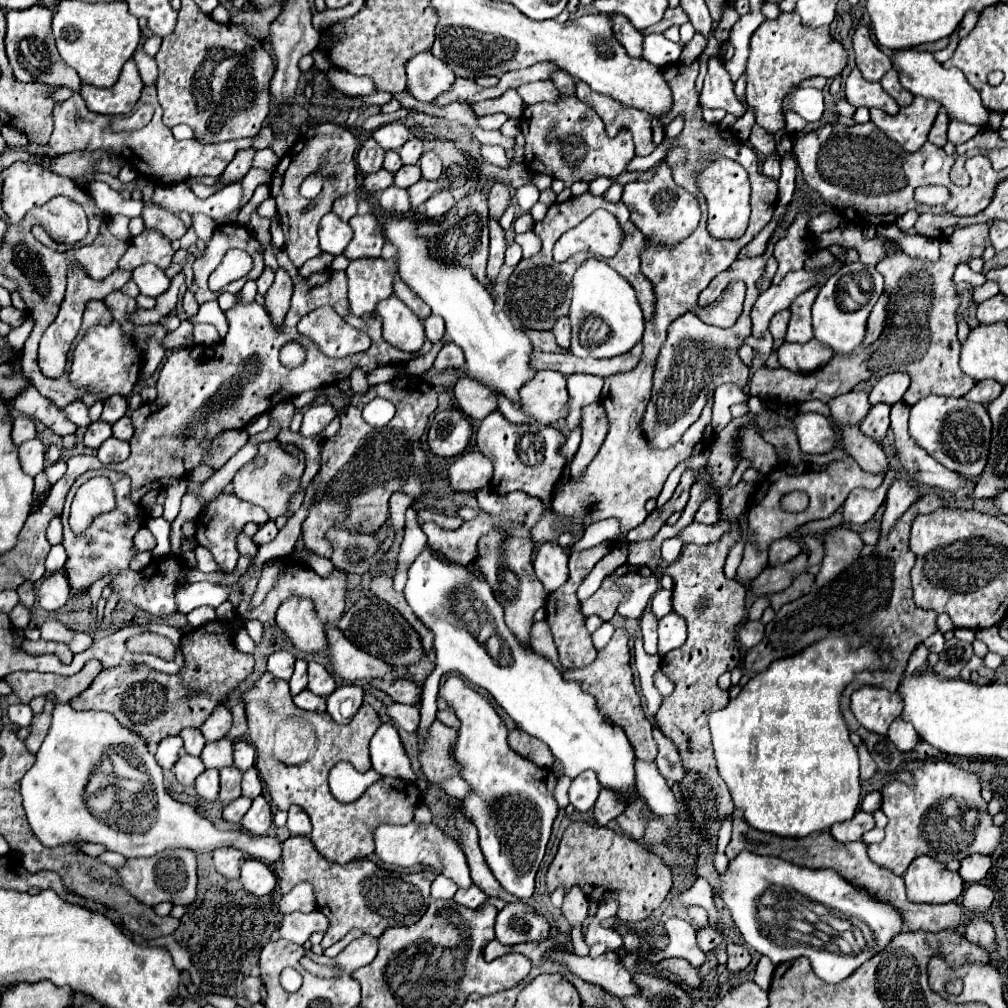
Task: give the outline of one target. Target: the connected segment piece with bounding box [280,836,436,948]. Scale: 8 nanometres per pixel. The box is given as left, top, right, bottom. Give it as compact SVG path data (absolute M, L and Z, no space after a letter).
M292 836L282 844L282 876L280 876L282 894L292 890L298 882L308 880L314 884L318 910L326 914L328 906L330 928L324 934L322 948L336 944L352 928L360 928L366 934L380 936L390 926L412 926L416 920L420 920L420 916L426 912L430 904L430 884L434 878L436 874L430 870L414 874L388 872L378 868L368 858L350 862L346 866L338 866L318 856L308 836Z

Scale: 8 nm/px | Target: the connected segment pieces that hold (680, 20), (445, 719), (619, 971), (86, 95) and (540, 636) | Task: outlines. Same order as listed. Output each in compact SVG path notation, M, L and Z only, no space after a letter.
M676 6L676 8L668 8L666 12L664 12L664 18L658 22L658 24L654 24L652 28L646 28L642 34L644 36L648 36L648 34L654 34L654 32L664 32L666 28L670 28L672 24L686 24L690 18L688 18L688 14L684 12L684 8L682 6Z
M438 710L436 718L438 718L442 724L446 724L446 726L452 726L452 728L460 730L460 720L456 718L456 714L454 714L454 712L450 712L450 710Z
M552 950L546 954L552 962L566 966L570 974L598 984L604 990L608 990L610 994L622 998L622 996L632 996L638 992L636 984L632 982L630 974L620 966L620 956L616 952L608 952L602 954L598 958L590 958L590 956L576 956L568 950Z
M128 60L120 72L118 82L112 88L96 88L96 86L82 84L80 96L84 98L86 106L92 112L122 116L122 114L128 114L136 106L142 88L144 84L140 80L136 62Z
M534 622L530 644L532 644L534 652L540 652L540 656L548 656L548 660L552 660L552 664L556 664L556 668L560 668L560 672L564 670L560 660L558 660L558 652L556 652L554 640L552 640L552 632L550 632L546 622Z

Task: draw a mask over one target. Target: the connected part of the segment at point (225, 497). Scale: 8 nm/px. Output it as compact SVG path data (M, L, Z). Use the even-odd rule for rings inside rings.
M220 494L212 504L210 504L210 516L204 524L204 532L196 532L196 540L198 544L202 544L204 548L208 548L216 560L216 564L220 566L220 570L224 574L230 574L236 568L238 562L238 550L236 550L236 534L244 528L246 522L268 522L268 514L252 504L252 502L244 502L240 498L236 498L234 494Z

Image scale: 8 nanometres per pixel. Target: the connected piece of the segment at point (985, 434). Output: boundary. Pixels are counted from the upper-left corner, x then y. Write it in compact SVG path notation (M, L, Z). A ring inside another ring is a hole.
M926 396L910 408L910 436L924 448L934 460L938 460L948 470L958 470L962 476L976 478L984 472L988 462L992 422L984 406L976 402L966 402L964 398L944 398Z

